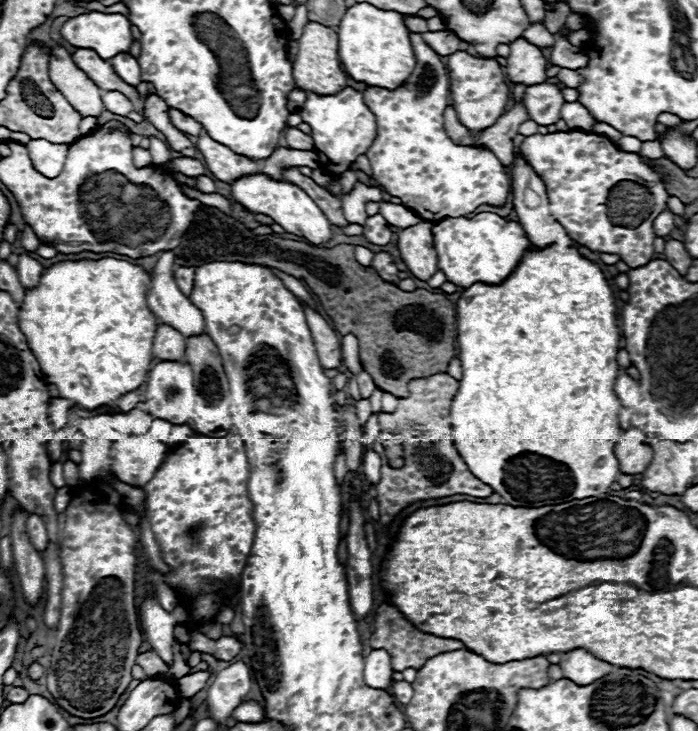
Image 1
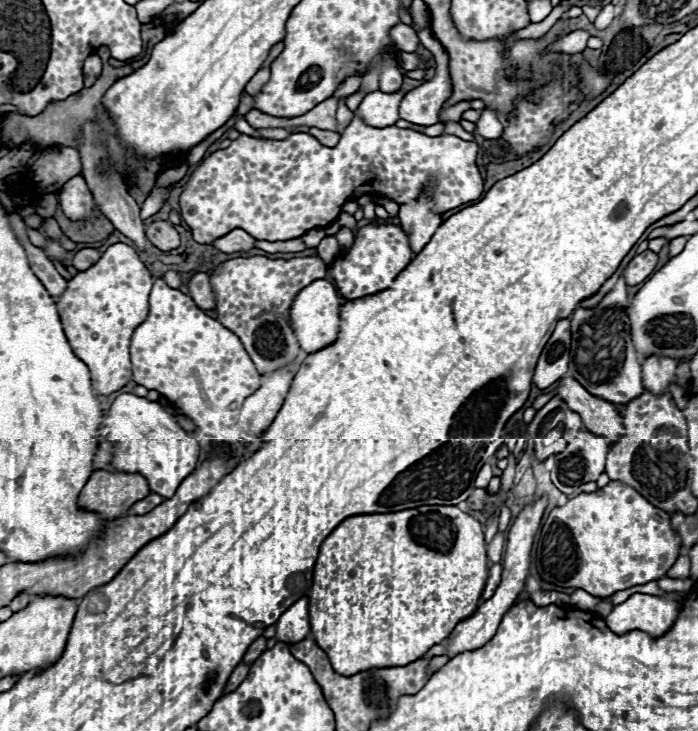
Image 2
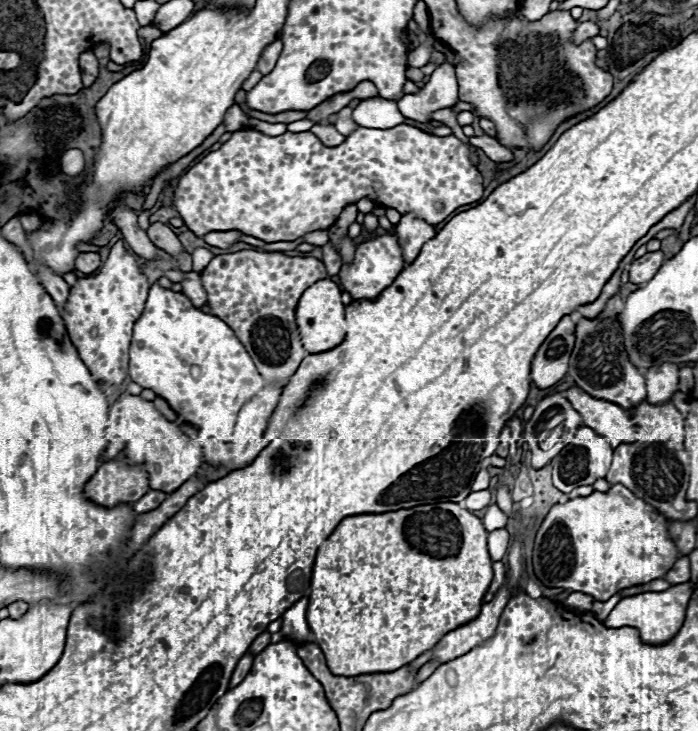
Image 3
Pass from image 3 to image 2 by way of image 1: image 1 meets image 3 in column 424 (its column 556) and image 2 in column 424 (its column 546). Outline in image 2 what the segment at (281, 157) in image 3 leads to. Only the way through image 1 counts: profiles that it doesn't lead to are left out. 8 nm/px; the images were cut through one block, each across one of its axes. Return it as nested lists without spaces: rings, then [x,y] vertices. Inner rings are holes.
[[[354,116],[352,124],[342,132],[340,142],[330,150],[322,150],[322,144],[306,132],[290,134],[286,140],[264,140],[240,134],[228,148],[212,152],[196,166],[180,194],[180,214],[190,226],[194,240],[200,244],[210,244],[234,228],[242,228],[256,240],[268,242],[300,238],[308,230],[332,224],[348,200],[356,200],[364,194],[382,196],[402,206],[416,202],[426,188],[430,188],[432,212],[444,214],[482,196],[484,182],[476,168],[476,152],[476,142],[466,142],[452,134],[426,136],[422,132],[398,126],[372,128],[366,126],[358,116]]]

